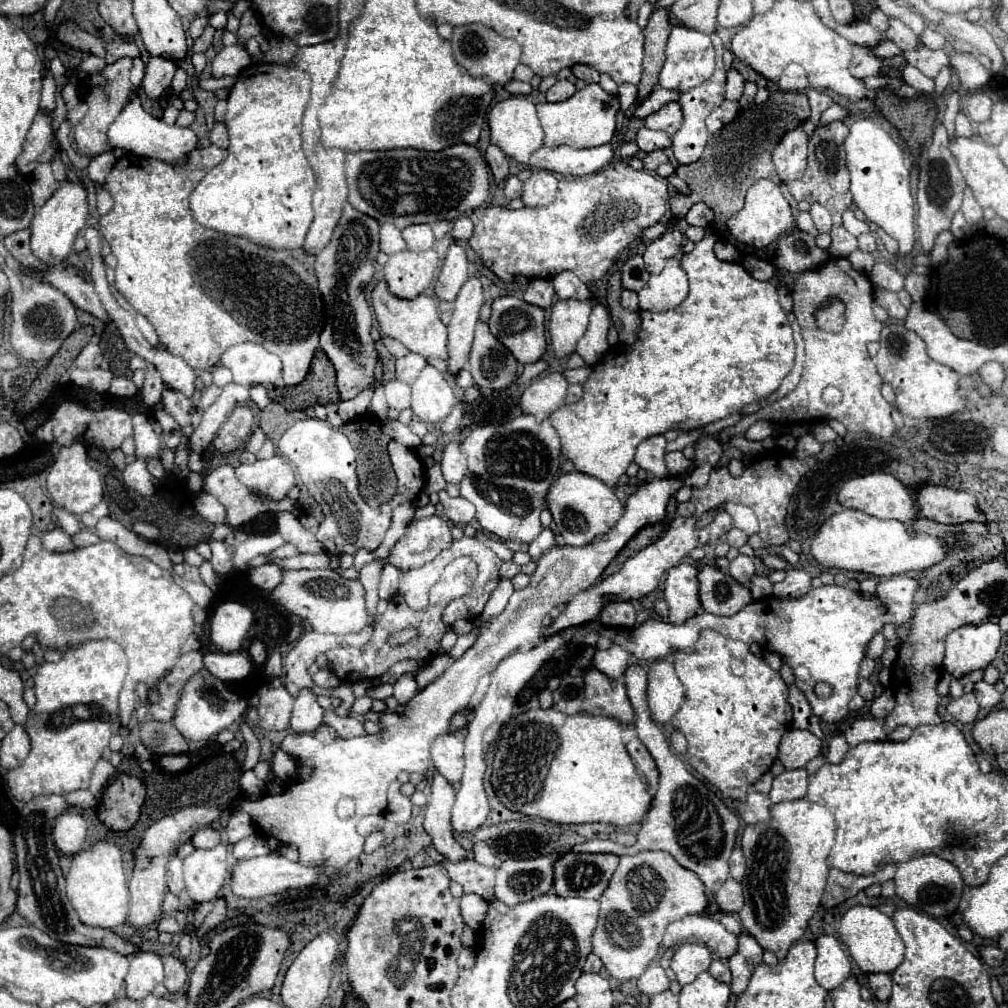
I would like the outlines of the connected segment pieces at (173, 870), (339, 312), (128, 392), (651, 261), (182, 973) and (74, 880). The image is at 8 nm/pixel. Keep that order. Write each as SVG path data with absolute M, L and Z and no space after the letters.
M173 856L169 860L169 866L167 866L167 886L169 886L169 892L173 894L181 894L183 892L183 868L181 868L181 860L177 856Z
M349 204L335 228L331 242L317 254L315 272L319 278L319 290L327 306L327 324L321 332L321 348L329 356L337 372L337 386L341 400L355 398L373 380L373 368L377 362L375 342L369 334L373 324L369 302L365 300L365 288L375 270L373 262L379 252L379 224L367 214L357 212Z
M113 378L111 386L109 386L109 392L111 392L113 396L131 398L131 396L137 392L137 388L135 388L135 384L133 384L129 378Z
M671 230L671 232L665 232L661 238L653 240L643 258L645 258L645 266L651 274L659 274L665 266L665 262L673 256L677 256L681 252L681 242L683 242L683 236L679 230Z
M161 956L161 962L165 966L165 986L167 986L167 990L179 992L181 988L185 988L187 970L185 970L183 962L173 958L173 956Z
M97 842L91 848L77 852L67 874L67 896L83 924L99 928L115 928L123 924L127 920L129 890L125 884L121 850L115 844Z

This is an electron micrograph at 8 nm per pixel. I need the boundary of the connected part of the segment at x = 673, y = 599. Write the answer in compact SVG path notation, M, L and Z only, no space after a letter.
M683 562L667 572L663 598L669 606L669 622L681 624L699 614L699 580L697 568Z

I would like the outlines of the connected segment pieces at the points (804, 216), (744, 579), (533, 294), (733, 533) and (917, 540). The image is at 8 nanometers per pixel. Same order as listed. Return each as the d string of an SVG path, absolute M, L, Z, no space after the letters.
M799 212L799 216L797 216L797 228L803 230L803 232L809 232L809 234L814 237L819 234L819 232L815 230L815 226L813 226L813 220L811 216L809 216L809 212Z
M739 554L735 560L731 560L729 564L729 574L739 582L739 584L749 584L751 576L755 574L755 566L753 566L753 560L749 556L743 556Z
M547 278L531 280L525 294L523 294L523 300L527 304L533 304L533 306L539 306L539 308L549 308L555 300L553 282L547 280Z
M731 528L729 530L729 534L727 534L727 542L729 542L729 546L733 546L733 548L741 548L743 544L747 544L747 534L743 532L743 530L739 530L739 528Z
M843 510L827 518L821 528L817 530L815 538L811 540L811 554L813 558L823 566L823 568L841 568L841 570L853 570L853 572L865 572L873 576L895 576L903 574L907 570L925 570L945 558L945 548L931 536L915 536L907 530L907 524L897 522L897 520L879 520L875 516L869 516L859 510Z

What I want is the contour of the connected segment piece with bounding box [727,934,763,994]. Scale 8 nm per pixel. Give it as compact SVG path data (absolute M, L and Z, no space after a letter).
M739 936L739 950L727 960L731 974L733 974L733 982L731 982L731 992L733 994L741 994L747 988L747 982L755 970L755 966L759 966L763 960L763 948L755 942L755 938L751 936Z

